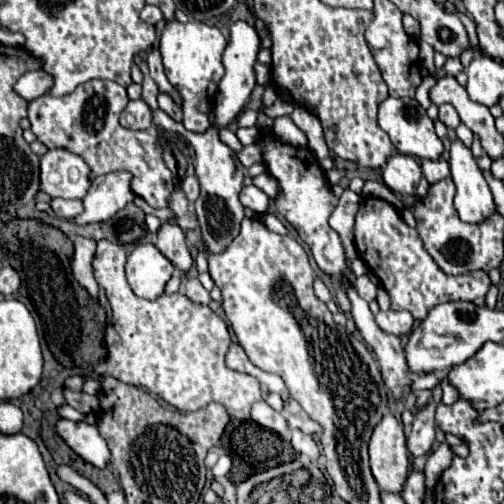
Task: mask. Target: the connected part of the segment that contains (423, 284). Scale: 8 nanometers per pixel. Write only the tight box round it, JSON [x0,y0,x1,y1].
[355,197,491,321]

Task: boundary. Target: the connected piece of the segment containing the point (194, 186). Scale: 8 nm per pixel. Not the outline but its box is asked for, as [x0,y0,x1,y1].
[181,175,199,203]

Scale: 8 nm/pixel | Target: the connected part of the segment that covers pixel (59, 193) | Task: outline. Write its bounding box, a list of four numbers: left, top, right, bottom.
[39,149,91,199]

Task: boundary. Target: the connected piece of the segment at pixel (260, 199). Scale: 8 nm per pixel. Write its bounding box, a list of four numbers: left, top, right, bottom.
[241,185,269,213]

